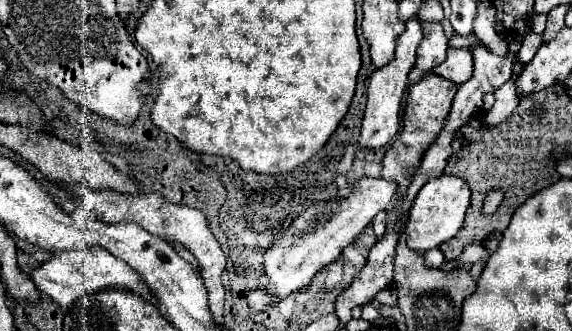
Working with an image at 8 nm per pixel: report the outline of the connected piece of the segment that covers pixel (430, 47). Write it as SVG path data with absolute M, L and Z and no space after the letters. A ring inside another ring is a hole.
M420 20L420 26L424 32L424 38L422 38L420 48L418 48L416 68L420 68L424 74L428 74L434 66L438 66L446 60L448 38L444 36L440 22L422 22Z

